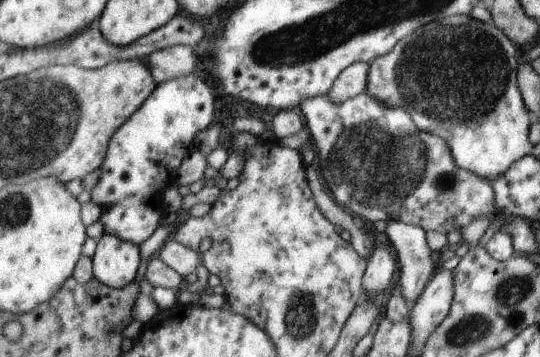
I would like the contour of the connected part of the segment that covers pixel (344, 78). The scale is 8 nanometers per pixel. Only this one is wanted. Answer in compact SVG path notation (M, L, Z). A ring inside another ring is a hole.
M362 61L349 65L334 81L332 89L327 93L332 101L346 101L367 91L370 62Z

